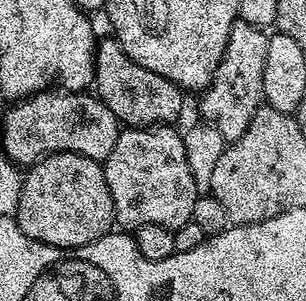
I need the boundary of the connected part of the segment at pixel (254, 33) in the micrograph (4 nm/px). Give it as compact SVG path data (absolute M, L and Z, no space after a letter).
M238 17L231 26L226 53L223 54L211 82L201 94L201 118L220 132L227 142L232 142L245 132L254 113L263 104L262 74L265 73L269 38L263 28L252 26Z

